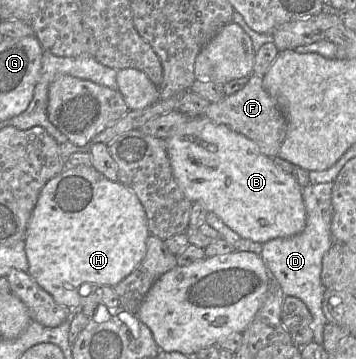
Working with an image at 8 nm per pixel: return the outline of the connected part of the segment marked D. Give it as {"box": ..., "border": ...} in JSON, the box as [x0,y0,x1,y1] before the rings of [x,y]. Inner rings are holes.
{"box":[261,182,333,343],"border":[[[333,182],[308,184],[302,188],[302,198],[306,209],[306,225],[302,232],[285,238],[275,238],[262,244],[261,258],[271,275],[278,281],[283,294],[300,299],[308,308],[311,316],[313,341],[323,343],[323,330],[328,323],[322,310],[325,287],[321,282],[322,259],[333,243],[331,202]]]}

